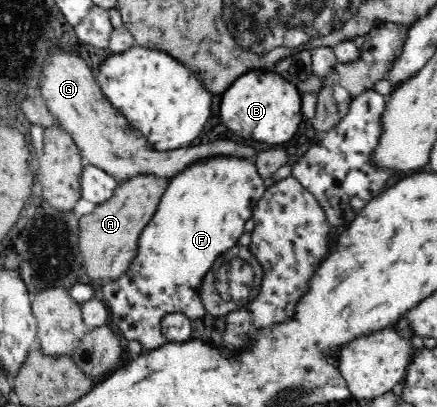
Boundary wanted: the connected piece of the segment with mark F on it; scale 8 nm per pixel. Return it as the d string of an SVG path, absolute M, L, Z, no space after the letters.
M234 155L194 161L194 165L188 165L188 169L182 169L182 173L176 173L170 179L156 213L138 239L138 251L130 267L118 279L104 283L99 290L99 296L112 311L110 324L121 337L128 341L136 339L146 351L151 351L167 343L161 326L165 315L181 313L194 320L206 314L200 302L202 278L223 251L237 245L236 241L245 232L244 223L252 217L253 209L265 191L255 158L244 159Z

